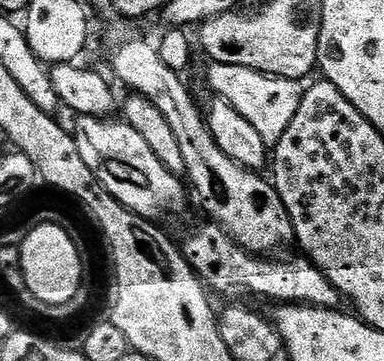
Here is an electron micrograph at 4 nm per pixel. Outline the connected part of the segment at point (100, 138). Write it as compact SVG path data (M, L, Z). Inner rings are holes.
M80 115L73 120L72 134L76 149L80 149L80 157L84 157L84 165L92 169L94 176L104 185L104 189L108 189L108 193L112 193L112 197L116 197L116 201L140 217L158 221L161 215L174 215L184 210L186 191L188 195L187 184L172 174L164 161L156 157L156 153L152 153L148 141L144 141L144 137L140 137L132 125L115 119Z

